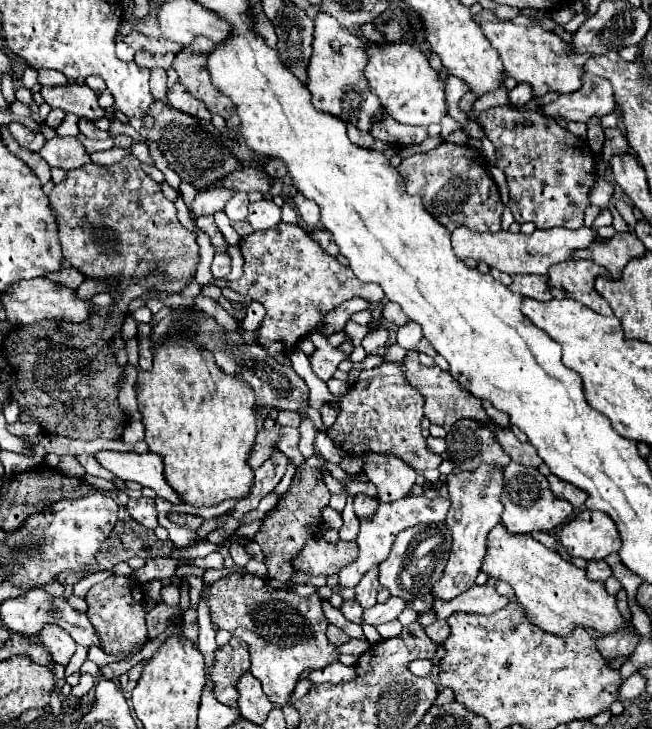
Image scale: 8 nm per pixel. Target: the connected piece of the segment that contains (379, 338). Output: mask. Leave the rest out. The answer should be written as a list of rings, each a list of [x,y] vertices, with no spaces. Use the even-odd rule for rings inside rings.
[[[379,328],[369,332],[362,340],[361,345],[367,354],[377,353],[378,348],[383,347],[388,340],[389,332],[386,328]]]

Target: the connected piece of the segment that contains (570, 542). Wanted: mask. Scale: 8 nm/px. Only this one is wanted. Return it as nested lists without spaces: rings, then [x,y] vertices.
[[[584,509],[570,519],[558,533],[560,543],[572,557],[604,559],[620,551],[620,535],[616,523],[602,511]]]

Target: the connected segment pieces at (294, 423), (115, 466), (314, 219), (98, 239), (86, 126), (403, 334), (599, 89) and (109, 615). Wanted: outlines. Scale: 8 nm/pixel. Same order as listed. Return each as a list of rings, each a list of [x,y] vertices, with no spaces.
[[[280,411],[278,413],[278,419],[276,419],[278,425],[288,425],[288,427],[298,427],[300,425],[300,415],[298,413],[292,413],[292,411]]]
[[[100,451],[96,459],[102,467],[112,471],[122,481],[136,481],[142,487],[150,487],[158,497],[180,505],[180,497],[164,479],[164,463],[160,455],[154,453],[116,453],[116,451]]]
[[[296,193],[296,197],[294,197],[294,207],[296,207],[296,211],[298,211],[300,219],[302,219],[308,227],[314,227],[314,225],[320,221],[320,211],[318,211],[318,205],[316,205],[314,201],[306,199],[304,195]]]
[[[130,153],[126,159],[114,165],[96,165],[86,163],[80,169],[68,171],[64,183],[56,185],[50,193],[52,207],[58,215],[60,241],[64,261],[78,269],[84,277],[90,279],[108,279],[108,277],[154,277],[166,275],[170,281],[190,283],[196,275],[200,261],[200,247],[196,243],[196,233],[190,233],[176,217],[176,207],[170,199],[164,197],[160,183],[148,177],[140,161]]]
[[[80,119],[78,121],[78,127],[80,127],[80,133],[84,133],[88,139],[106,139],[108,137],[108,131],[100,131],[92,121],[88,119]]]
[[[410,321],[410,323],[406,323],[404,327],[398,329],[398,345],[404,347],[404,349],[408,349],[408,351],[416,349],[416,345],[418,345],[420,339],[422,339],[422,329],[414,321]]]
[[[584,75],[584,85],[576,93],[560,95],[554,103],[544,105],[542,111],[550,117],[564,117],[566,121],[582,121],[586,123],[590,117],[604,117],[614,111],[614,93],[610,81]]]
[[[110,575],[104,583],[90,587],[88,595],[88,617],[94,623],[100,639],[104,641],[104,651],[118,655],[124,653],[126,657],[138,653],[142,645],[148,641],[146,631],[146,619],[144,619],[144,593],[140,589],[140,583],[134,577],[124,575]]]

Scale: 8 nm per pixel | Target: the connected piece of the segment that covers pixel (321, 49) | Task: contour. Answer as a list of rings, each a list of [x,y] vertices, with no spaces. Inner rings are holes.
[[[320,13],[314,21],[314,53],[308,65],[308,89],[312,93],[312,103],[318,111],[330,113],[346,123],[354,123],[362,131],[370,131],[374,121],[380,121],[384,117],[382,103],[378,103],[378,97],[372,95],[370,85],[364,77],[364,65],[366,65],[366,45],[350,35],[340,23],[326,15]],[[338,39],[340,41],[340,53],[334,53],[330,47],[330,41]]]

